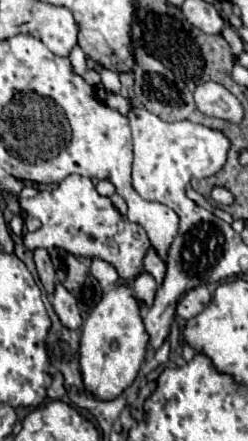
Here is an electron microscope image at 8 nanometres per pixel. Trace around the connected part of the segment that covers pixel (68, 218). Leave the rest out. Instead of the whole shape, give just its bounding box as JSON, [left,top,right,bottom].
[19,175,149,281]

